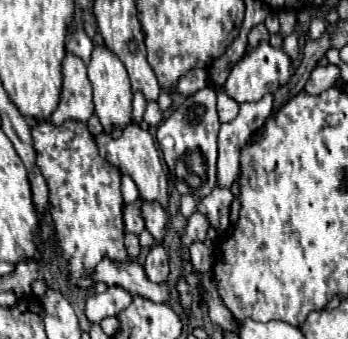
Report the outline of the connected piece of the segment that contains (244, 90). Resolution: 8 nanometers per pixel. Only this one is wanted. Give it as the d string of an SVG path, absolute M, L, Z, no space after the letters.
M264 41L256 49L252 49L248 55L244 55L240 63L232 67L230 77L224 83L224 91L228 91L228 95L232 95L232 99L236 99L238 103L260 101L266 93L276 93L280 87L284 87L290 81L290 77L292 77L292 61L288 53Z

